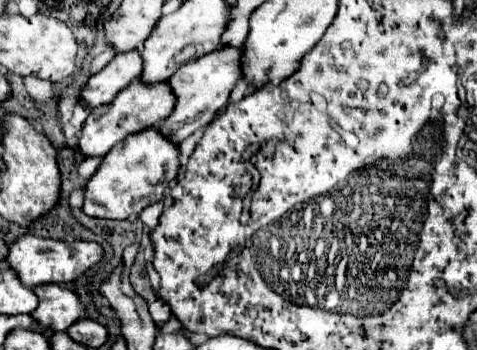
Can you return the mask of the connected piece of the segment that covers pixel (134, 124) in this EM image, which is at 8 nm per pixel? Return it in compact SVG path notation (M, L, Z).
M139 79L133 81L131 85L121 89L109 105L101 105L99 109L93 109L89 113L89 117L87 117L87 121L83 123L83 129L81 129L79 153L83 157L103 157L103 155L107 155L107 151L113 145L117 145L119 141L123 141L127 135L145 131L149 127L159 127L169 117L173 105L175 105L175 95L171 93L171 89L167 89L167 83L151 85L151 89L147 89Z

